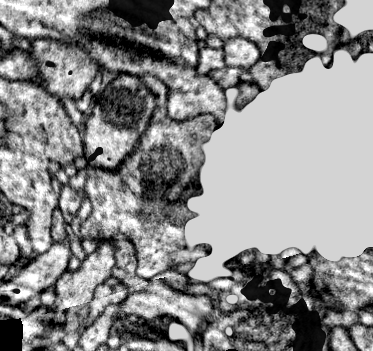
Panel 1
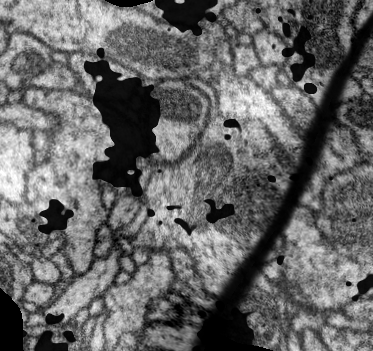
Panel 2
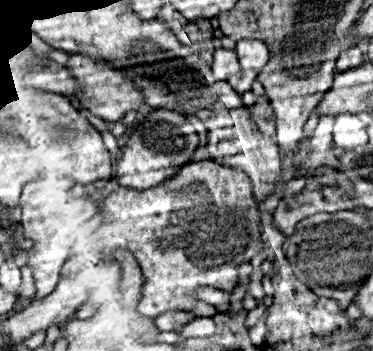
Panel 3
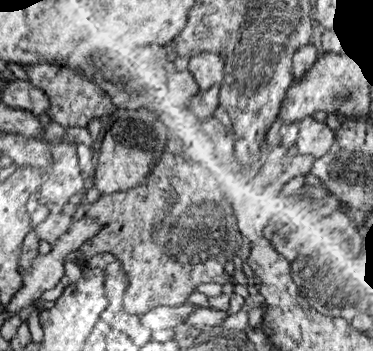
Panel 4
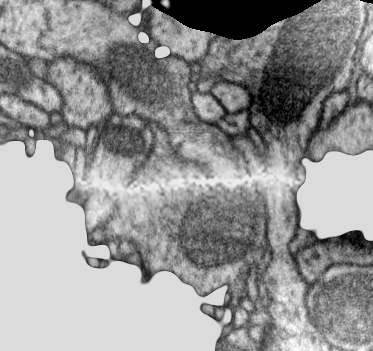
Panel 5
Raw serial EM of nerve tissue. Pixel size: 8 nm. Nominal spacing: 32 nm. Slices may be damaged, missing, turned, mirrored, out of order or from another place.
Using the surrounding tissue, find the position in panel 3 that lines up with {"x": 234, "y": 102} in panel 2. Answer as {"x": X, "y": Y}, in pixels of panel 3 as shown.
{"x": 224, "y": 145}

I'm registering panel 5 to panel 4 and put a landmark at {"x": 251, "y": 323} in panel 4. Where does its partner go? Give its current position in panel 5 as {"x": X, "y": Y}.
{"x": 249, "y": 341}

